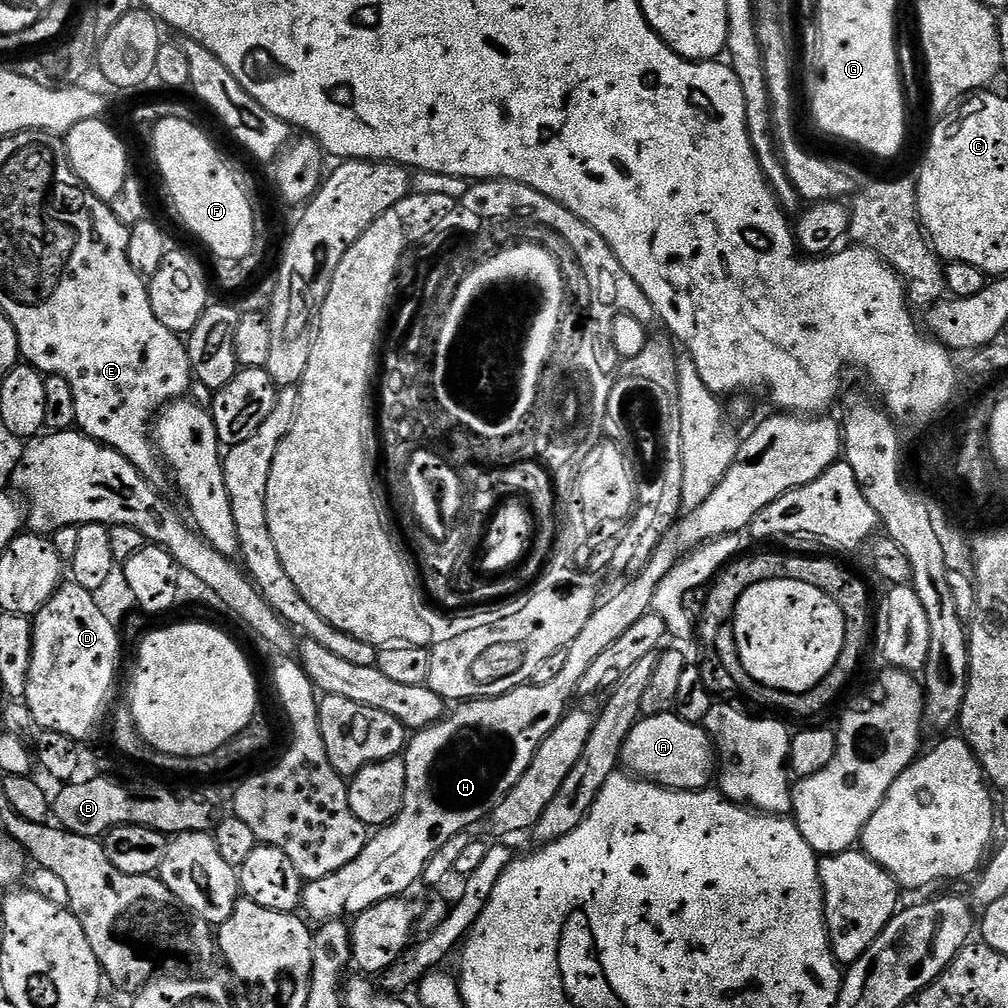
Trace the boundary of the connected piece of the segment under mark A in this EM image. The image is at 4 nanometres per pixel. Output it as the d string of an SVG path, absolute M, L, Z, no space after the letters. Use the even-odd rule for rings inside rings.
M675 711L657 716L646 716L637 722L634 730L626 738L626 746L620 755L623 767L631 775L648 780L651 784L661 784L664 788L677 788L680 792L699 792L707 789L708 784L713 783L714 769L717 767L718 760L714 755L714 745L708 733L699 724L686 722Z

